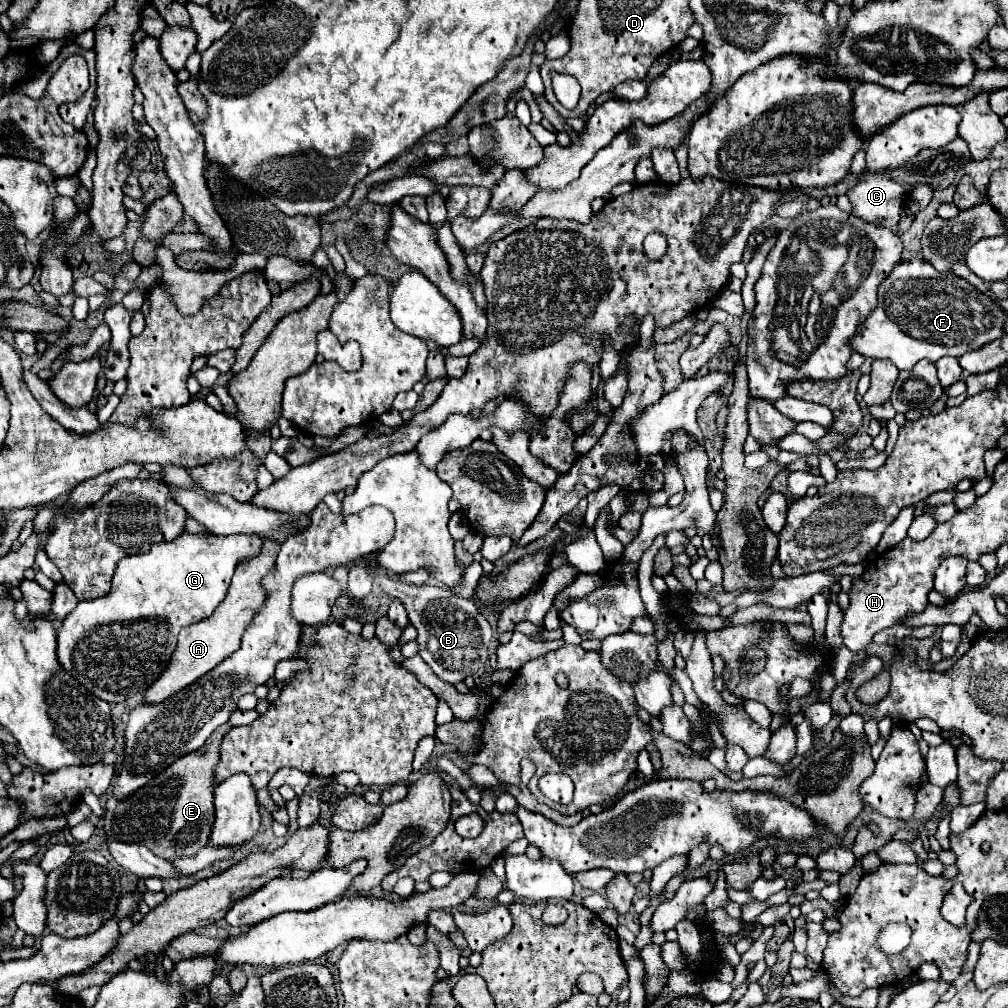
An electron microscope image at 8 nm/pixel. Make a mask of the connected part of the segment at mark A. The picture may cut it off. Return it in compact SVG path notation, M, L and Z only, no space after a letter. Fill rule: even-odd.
M264 541L262 555L258 555L256 559L244 561L236 567L236 573L232 577L228 593L226 593L224 601L216 607L216 611L210 617L206 617L204 621L200 621L196 625L188 625L180 631L178 645L174 649L172 659L170 659L168 667L164 669L164 673L146 689L144 703L158 705L158 703L170 699L174 693L182 691L184 687L188 687L190 683L200 679L200 675L212 671L212 667L216 667L220 661L224 661L224 657L232 655L232 651L236 651L240 647L244 627L252 621L252 615L260 609L260 603L264 601L262 577L268 575L268 571L272 571L272 563L276 561L278 549L280 549L280 543Z

